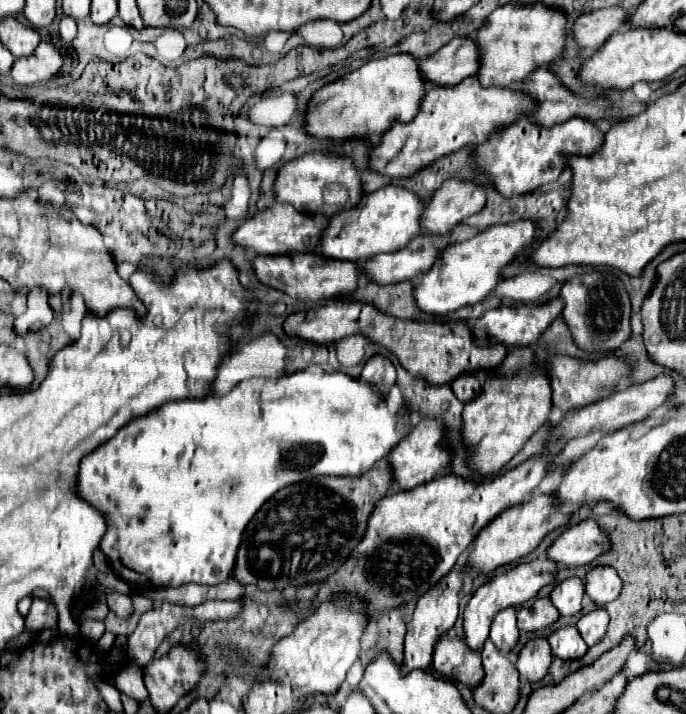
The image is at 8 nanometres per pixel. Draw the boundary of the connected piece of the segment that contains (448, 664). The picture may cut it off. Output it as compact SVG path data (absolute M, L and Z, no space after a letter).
M443 636L437 642L433 654L433 670L469 688L479 686L483 678L481 654L469 650L461 638L451 638L451 636Z

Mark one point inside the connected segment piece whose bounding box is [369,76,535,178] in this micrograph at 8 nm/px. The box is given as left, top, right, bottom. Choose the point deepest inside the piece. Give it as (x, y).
(450, 117)

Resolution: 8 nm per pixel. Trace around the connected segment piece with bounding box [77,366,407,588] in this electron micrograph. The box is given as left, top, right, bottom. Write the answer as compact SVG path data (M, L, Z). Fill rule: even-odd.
M305 368L297 370L293 374L281 376L281 378L251 378L239 382L229 394L217 396L209 394L205 398L185 398L185 400L173 400L163 404L161 408L149 412L147 416L131 420L125 428L121 428L109 442L101 444L93 454L87 454L81 460L79 472L77 472L77 494L85 498L91 506L97 506L107 520L107 534L103 534L99 550L105 554L111 570L125 582L133 582L139 586L153 586L153 588L167 588L167 586L183 586L183 584L207 584L215 586L221 582L229 580L229 574L233 572L233 562L235 554L243 536L245 526L253 518L253 514L281 488L301 482L305 478L315 478L315 476L359 476L365 470L373 468L375 462L385 458L391 448L403 440L401 434L397 434L397 420L405 418L407 410L401 408L397 414L391 414L387 410L385 400L379 396L379 392L359 380L359 378L349 378L343 372L331 372L323 374L319 368Z

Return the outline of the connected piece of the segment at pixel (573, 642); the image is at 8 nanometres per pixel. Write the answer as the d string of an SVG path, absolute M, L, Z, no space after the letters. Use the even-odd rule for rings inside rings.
M575 626L559 628L547 640L551 644L553 656L561 658L561 660L579 660L587 652L587 644Z

